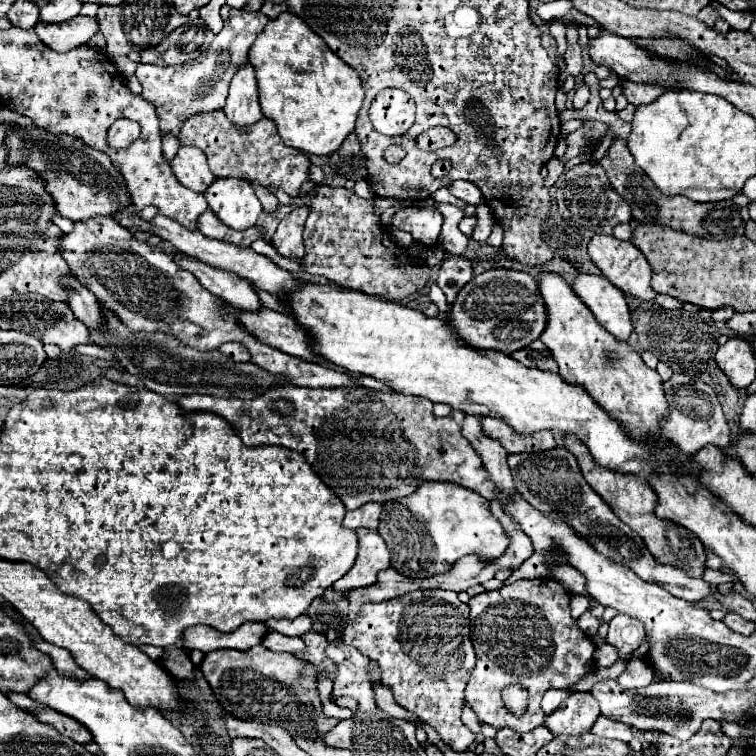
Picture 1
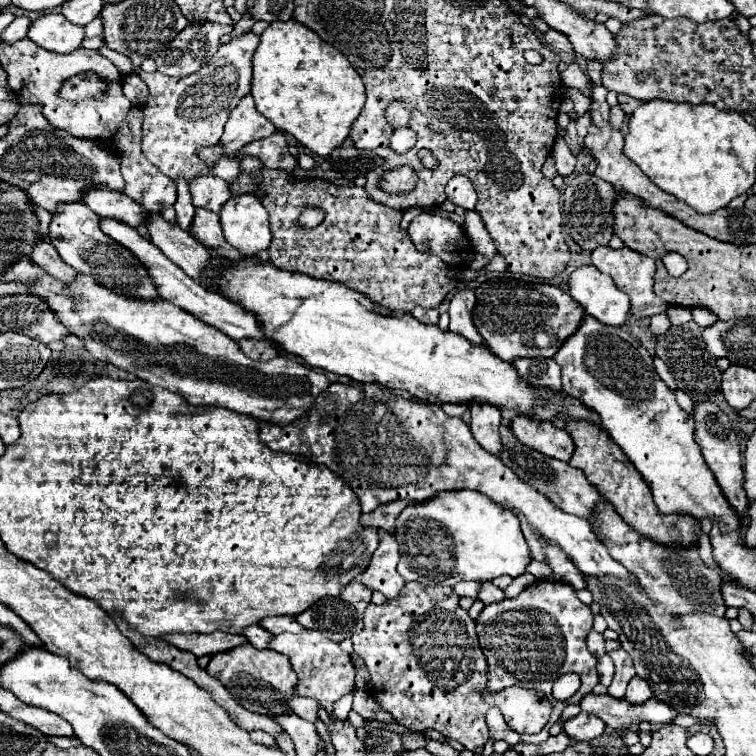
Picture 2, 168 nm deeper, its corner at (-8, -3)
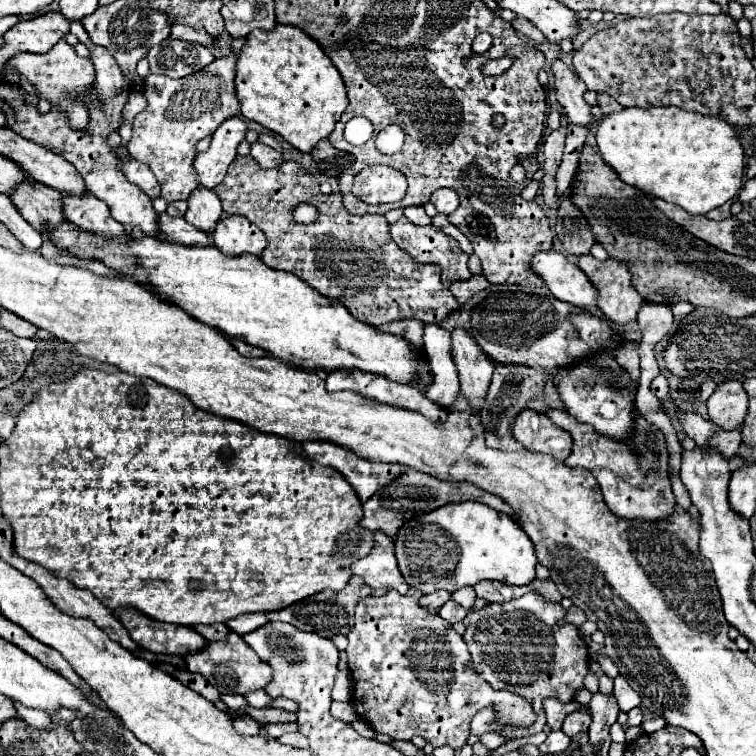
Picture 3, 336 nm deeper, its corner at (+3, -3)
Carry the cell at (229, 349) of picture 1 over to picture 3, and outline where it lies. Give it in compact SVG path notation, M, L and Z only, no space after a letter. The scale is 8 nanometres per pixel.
M230 339L230 343L238 349L238 353L240 355L244 355L244 357L264 357L266 353L264 353L264 349L260 349L260 347L254 347L254 345L248 345L246 341L240 341L240 339Z

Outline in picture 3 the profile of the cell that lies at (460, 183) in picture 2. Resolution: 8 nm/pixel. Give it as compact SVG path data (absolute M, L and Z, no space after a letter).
M442 187L442 189L436 189L436 193L432 193L430 203L436 205L438 213L450 215L450 213L458 207L460 199L456 197L456 191L452 191L452 189L444 189L444 187Z

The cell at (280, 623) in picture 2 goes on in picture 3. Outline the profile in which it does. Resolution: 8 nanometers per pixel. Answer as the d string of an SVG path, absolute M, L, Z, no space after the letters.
M250 613L250 615L240 615L240 617L232 619L232 621L228 621L226 625L232 631L236 631L238 635L246 635L246 633L258 629L260 625L266 625L266 623L268 623L268 617L264 613Z

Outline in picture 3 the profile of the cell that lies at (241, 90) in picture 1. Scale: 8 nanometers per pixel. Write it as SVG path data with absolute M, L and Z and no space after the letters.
M230 117L228 121L220 123L220 127L212 133L210 149L194 159L200 187L214 189L224 179L228 165L236 157L236 147L244 141L246 133L246 121L240 117Z

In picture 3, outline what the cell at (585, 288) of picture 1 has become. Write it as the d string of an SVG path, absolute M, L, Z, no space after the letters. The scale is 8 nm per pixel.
M542 251L532 259L532 269L540 275L552 295L560 301L566 301L580 309L596 309L598 289L592 281L582 273L582 269L570 263L562 253Z

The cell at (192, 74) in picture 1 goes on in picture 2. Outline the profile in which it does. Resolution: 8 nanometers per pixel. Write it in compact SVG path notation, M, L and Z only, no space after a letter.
M245 33L227 45L221 45L207 65L187 77L139 71L139 77L149 87L149 97L143 107L141 151L157 169L161 169L161 173L173 181L181 177L193 181L199 175L213 173L211 167L199 159L197 149L211 147L221 139L231 109L235 109L251 91L251 57L257 45L259 37L255 33Z

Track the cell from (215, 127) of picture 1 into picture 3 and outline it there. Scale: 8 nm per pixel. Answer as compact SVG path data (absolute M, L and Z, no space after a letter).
M252 143L252 157L260 163L262 169L276 167L276 165L280 165L284 161L278 151L274 151L272 147L268 147L264 143Z

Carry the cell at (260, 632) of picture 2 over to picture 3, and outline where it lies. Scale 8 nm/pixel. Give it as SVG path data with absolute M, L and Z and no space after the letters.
M196 625L196 631L208 641L226 641L230 633L226 625Z

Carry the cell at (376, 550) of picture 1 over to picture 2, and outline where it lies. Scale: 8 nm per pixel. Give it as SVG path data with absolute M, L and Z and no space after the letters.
M383 533L379 537L379 547L373 553L371 565L355 579L373 591L381 591L387 599L395 599L399 589L405 585L403 577L397 573L397 563L399 545L391 533Z

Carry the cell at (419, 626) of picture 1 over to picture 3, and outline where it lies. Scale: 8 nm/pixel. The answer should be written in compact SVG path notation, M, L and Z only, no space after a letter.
M410 587L406 595L400 595L392 589L382 597L364 597L356 605L356 623L348 633L346 653L354 679L352 703L358 717L372 725L374 731L386 733L394 739L410 741L414 735L420 735L434 747L448 745L452 749L466 745L470 735L470 721L480 709L492 709L502 725L534 725L536 713L532 703L524 701L524 697L516 697L516 693L494 691L484 679L480 679L472 667L472 659L462 635L458 635L454 627L438 615L438 611L428 611L422 607L420 597L424 595L414 587Z

